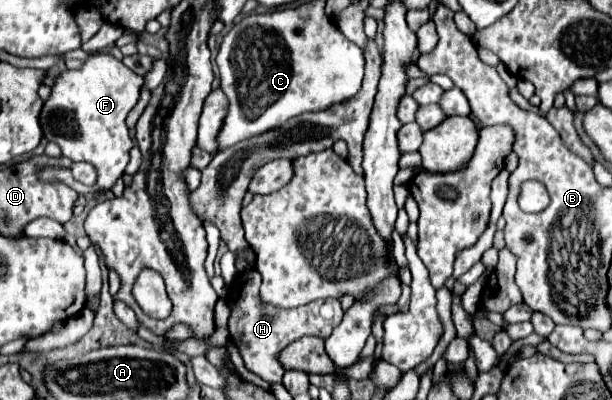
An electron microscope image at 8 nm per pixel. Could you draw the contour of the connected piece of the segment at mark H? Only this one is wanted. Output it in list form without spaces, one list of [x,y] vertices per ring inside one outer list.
[[[256,269],[244,271],[236,277],[236,281],[232,283],[228,291],[226,301],[232,309],[230,321],[228,321],[230,339],[238,347],[246,369],[268,383],[280,383],[284,375],[284,367],[278,361],[278,355],[286,345],[290,345],[292,341],[304,335],[316,335],[316,337],[326,339],[330,331],[342,321],[342,315],[344,315],[338,299],[318,299],[318,301],[312,301],[308,305],[294,307],[294,309],[280,309],[280,307],[270,307],[268,303],[262,303],[260,275]]]

